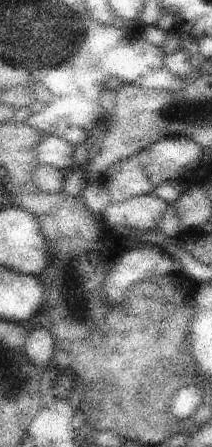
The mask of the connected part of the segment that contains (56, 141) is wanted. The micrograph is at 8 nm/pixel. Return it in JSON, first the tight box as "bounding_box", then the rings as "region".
{"bounding_box":[35,135,77,173],"region":[[[47,135],[38,142],[35,150],[40,162],[57,167],[64,173],[77,166],[76,157],[74,157],[76,145],[57,135]]]}

